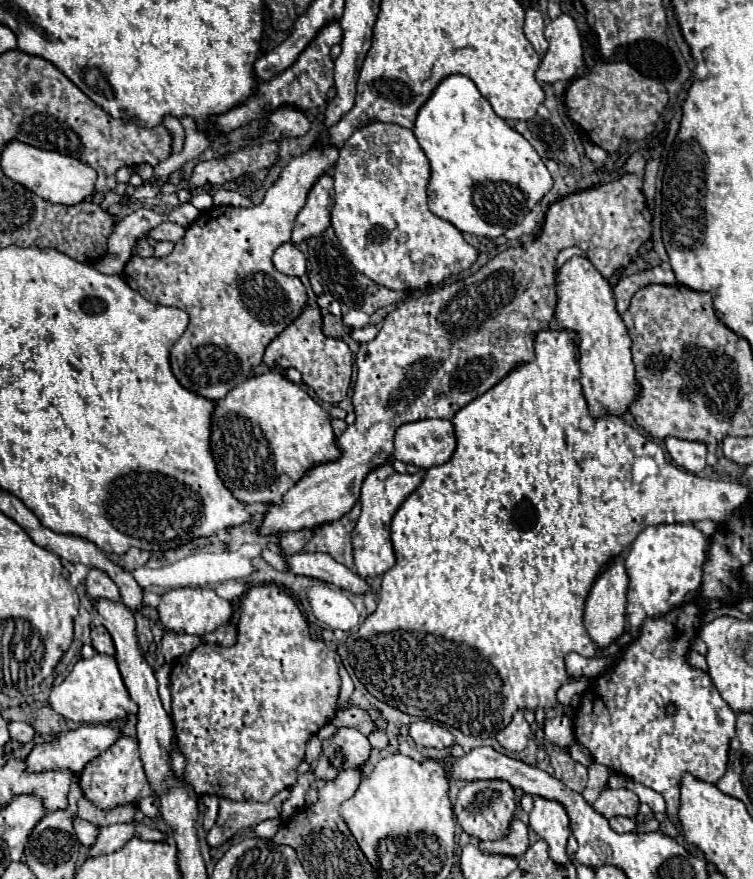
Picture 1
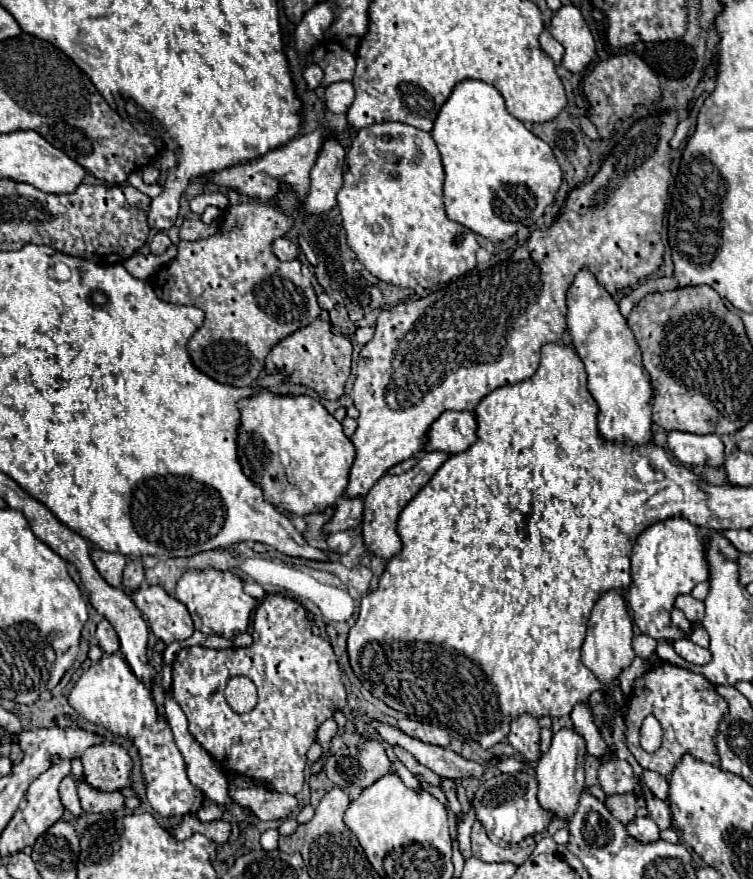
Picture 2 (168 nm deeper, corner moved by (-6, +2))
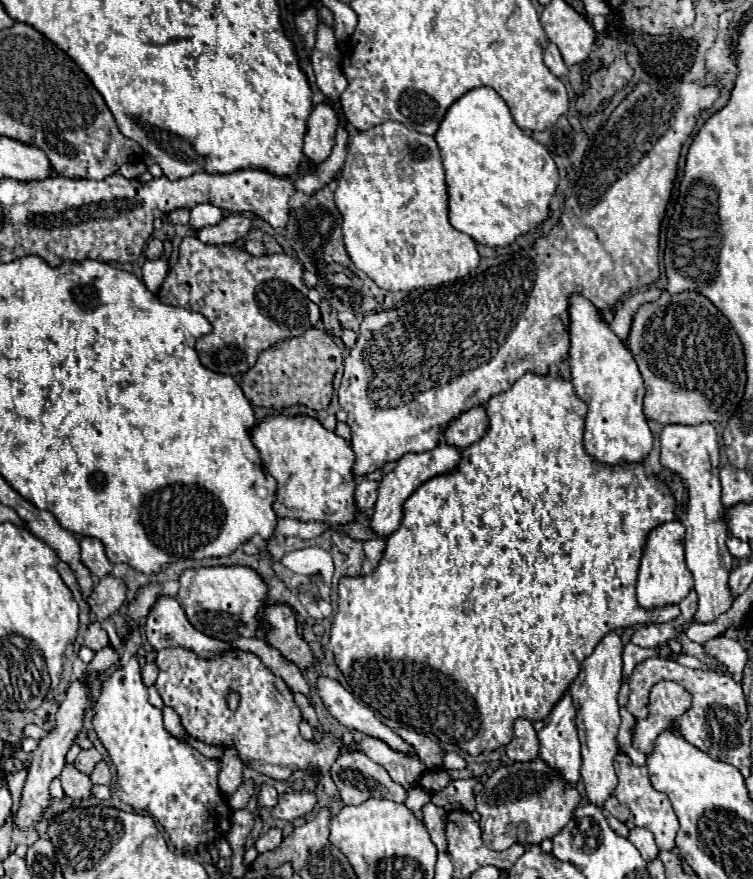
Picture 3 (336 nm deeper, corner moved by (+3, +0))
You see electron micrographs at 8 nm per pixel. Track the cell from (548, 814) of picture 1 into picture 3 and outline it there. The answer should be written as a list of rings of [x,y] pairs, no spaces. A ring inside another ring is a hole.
[[[564,693],[564,697],[554,705],[548,723],[542,731],[538,731],[538,739],[540,759],[558,769],[566,781],[578,781],[582,755],[576,733],[576,709],[570,693]]]

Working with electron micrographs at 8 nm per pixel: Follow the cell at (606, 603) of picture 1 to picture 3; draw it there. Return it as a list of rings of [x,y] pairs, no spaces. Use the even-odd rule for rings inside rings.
[[[610,631],[596,645],[594,653],[582,661],[580,673],[570,685],[570,695],[576,707],[578,737],[582,743],[582,781],[586,787],[588,801],[596,807],[604,807],[604,803],[612,797],[618,785],[618,777],[614,773],[614,757],[618,753],[616,733],[620,727],[620,713],[616,703],[616,695],[622,685],[620,673],[622,673],[622,641],[614,631]]]

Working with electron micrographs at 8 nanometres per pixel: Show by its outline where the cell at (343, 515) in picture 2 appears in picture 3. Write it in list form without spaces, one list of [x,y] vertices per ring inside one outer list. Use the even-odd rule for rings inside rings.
[[[362,479],[356,485],[356,505],[360,511],[368,511],[374,507],[378,497],[378,481],[368,481]]]

